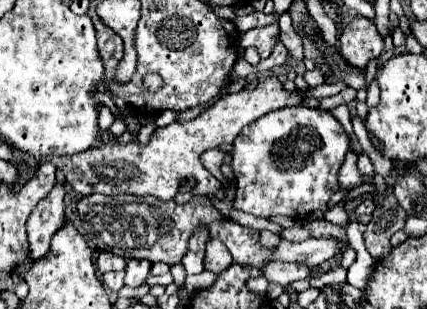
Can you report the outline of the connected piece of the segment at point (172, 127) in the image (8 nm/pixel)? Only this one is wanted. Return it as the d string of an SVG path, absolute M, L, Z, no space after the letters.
M270 75L270 77L262 77L254 89L242 89L238 93L228 93L220 97L212 107L208 107L202 115L194 117L192 121L186 121L186 123L174 121L162 129L156 129L148 145L140 145L140 143L100 145L76 155L50 157L48 161L52 161L58 169L64 171L66 181L80 195L130 193L130 195L152 195L162 201L168 201L168 199L174 199L174 195L180 191L182 181L188 177L194 177L196 183L204 183L206 195L218 193L220 181L214 179L204 169L204 165L200 163L200 155L212 147L234 143L240 129L256 121L258 117L282 107L296 107L300 103L302 103L302 95L286 91L284 85L278 81L278 77Z

